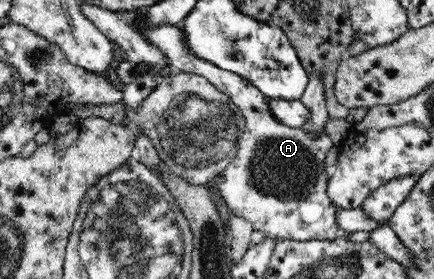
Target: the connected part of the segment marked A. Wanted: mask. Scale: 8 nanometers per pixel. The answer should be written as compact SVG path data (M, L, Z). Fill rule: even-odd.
M181 24L149 27L140 34L160 49L175 73L195 73L205 77L231 98L245 118L245 131L239 138L237 153L213 184L225 200L225 214L249 220L255 230L277 240L333 241L351 235L337 225L340 209L327 194L332 171L325 170L325 159L334 143L326 133L321 132L312 138L302 127L294 128L279 122L271 114L269 98L255 85L236 73L195 56L187 46Z

